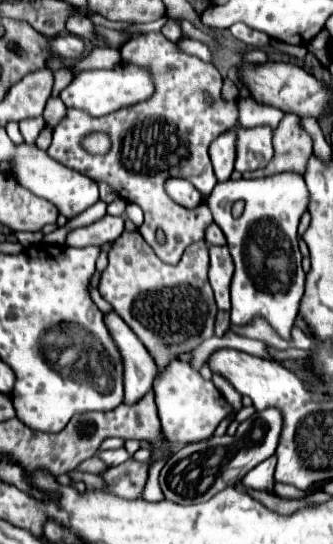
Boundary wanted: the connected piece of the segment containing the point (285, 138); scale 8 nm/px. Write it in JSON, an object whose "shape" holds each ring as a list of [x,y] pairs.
{"shape":[[[285,114],[279,130],[273,134],[275,158],[267,170],[255,170],[243,174],[243,178],[265,178],[281,172],[305,174],[307,162],[313,154],[313,138],[301,126],[301,118],[295,114]]]}

